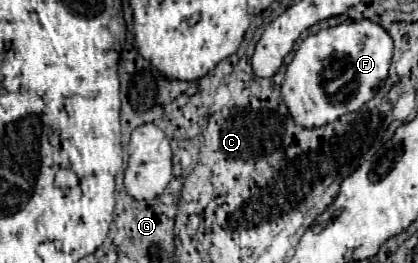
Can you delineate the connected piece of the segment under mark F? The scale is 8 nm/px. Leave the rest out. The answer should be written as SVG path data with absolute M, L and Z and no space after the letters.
M368 19L345 21L308 35L296 49L282 81L282 101L296 125L314 129L334 123L338 117L368 103L388 77L392 39Z

